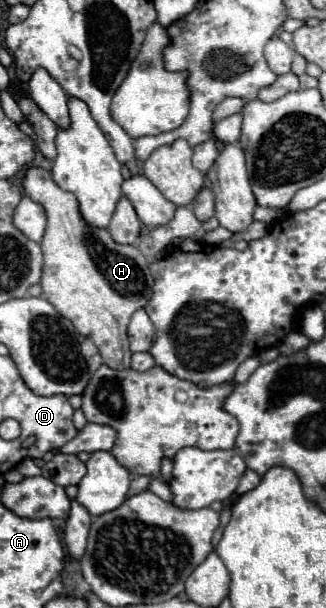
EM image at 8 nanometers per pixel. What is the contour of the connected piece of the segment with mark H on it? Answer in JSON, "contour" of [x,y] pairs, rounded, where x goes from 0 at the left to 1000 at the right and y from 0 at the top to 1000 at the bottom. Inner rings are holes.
{"contour":[[[92,273],[80,280],[80,289],[67,296],[74,306],[74,319],[92,322],[104,332],[129,336],[147,355],[141,365],[141,382],[129,391],[129,418],[135,418],[135,451],[129,451],[129,480],[141,487],[141,493],[196,520],[209,523],[227,539],[270,553],[307,576],[307,586],[319,592],[325,602],[350,605],[350,609],[387,609],[399,605],[399,572],[393,572],[393,530],[399,520],[442,507],[460,490],[466,490],[466,470],[472,470],[472,457],[460,451],[454,431],[442,428],[436,414],[411,405],[362,405],[344,391],[337,382],[319,375],[282,375],[270,372],[239,345],[239,329],[227,326],[227,319],[196,316],[160,293],[153,283],[117,273]]]}

